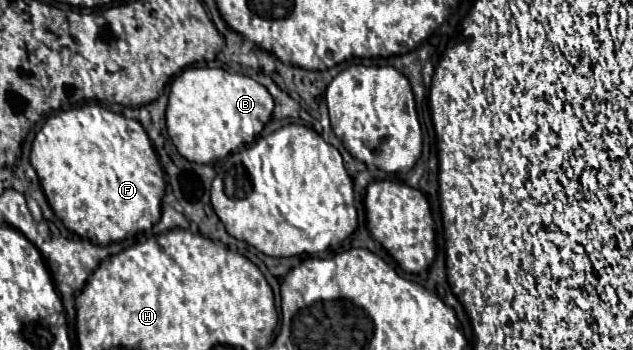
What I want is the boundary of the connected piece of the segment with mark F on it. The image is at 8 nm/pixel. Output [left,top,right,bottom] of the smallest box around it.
[31,103,165,244]

